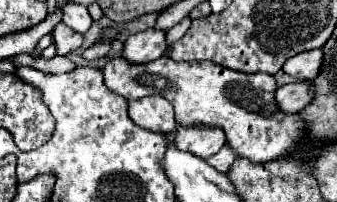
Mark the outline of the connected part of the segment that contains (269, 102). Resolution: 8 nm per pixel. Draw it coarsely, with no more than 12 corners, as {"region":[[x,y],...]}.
{"region":[[108,59],[126,99],[162,95],[180,125],[218,125],[264,163],[302,141],[268,73],[212,61]]}

